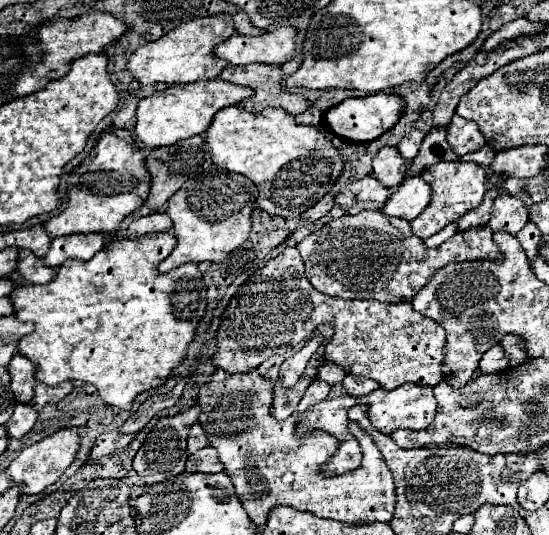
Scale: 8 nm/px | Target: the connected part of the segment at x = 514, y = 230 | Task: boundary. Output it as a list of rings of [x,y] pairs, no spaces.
[[[504,194],[494,200],[494,210],[488,226],[492,230],[504,230],[510,234],[518,234],[524,224],[528,222],[528,210],[522,206],[520,200]]]

